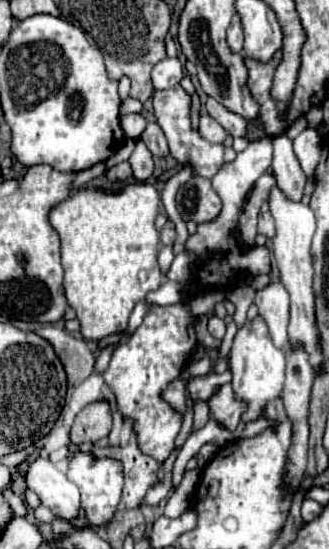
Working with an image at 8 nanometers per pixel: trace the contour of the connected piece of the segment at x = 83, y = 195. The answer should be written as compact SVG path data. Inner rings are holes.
M134 181L122 191L80 187L50 209L48 221L62 245L66 299L76 309L84 339L104 339L126 331L134 305L164 281L156 261L160 245L154 227L158 203L160 197L150 183Z

